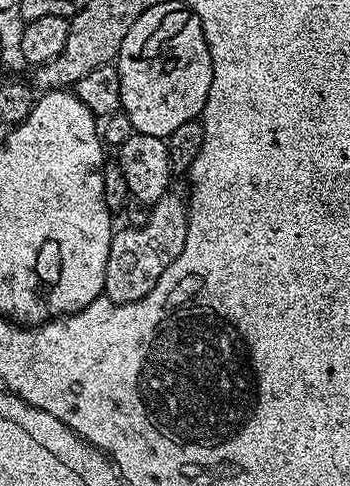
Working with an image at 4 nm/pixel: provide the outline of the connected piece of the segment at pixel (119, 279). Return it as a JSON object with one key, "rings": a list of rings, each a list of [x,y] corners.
{"rings":[[[167,191],[160,201],[150,207],[150,216],[144,225],[123,226],[123,231],[115,230],[110,237],[108,265],[104,269],[104,295],[111,303],[134,303],[140,297],[152,293],[156,281],[180,257],[184,241],[188,237],[188,203],[176,193]]]}

